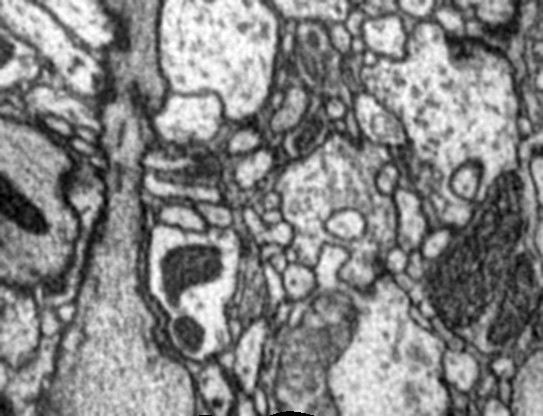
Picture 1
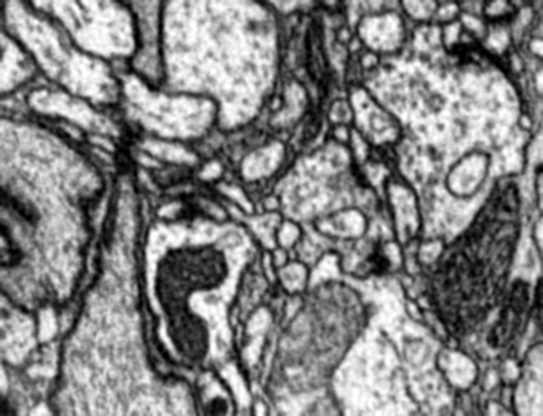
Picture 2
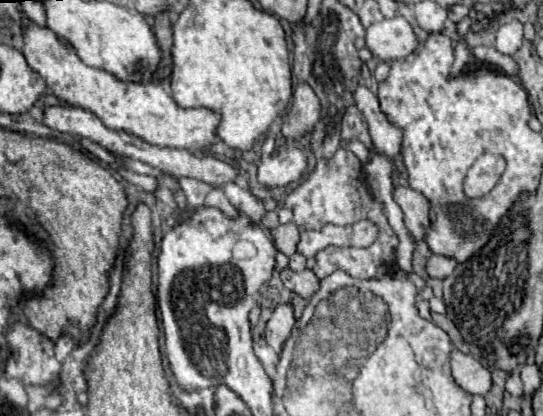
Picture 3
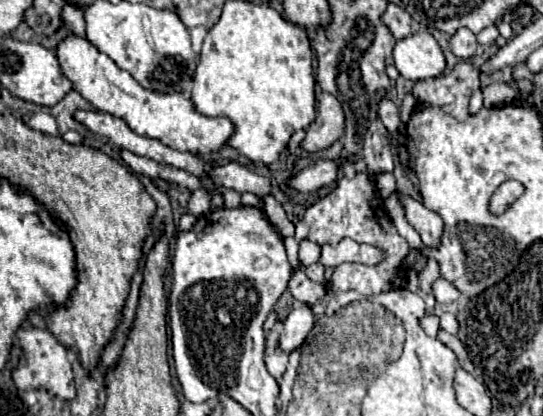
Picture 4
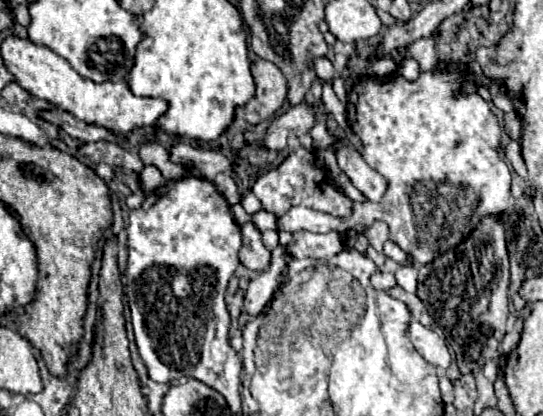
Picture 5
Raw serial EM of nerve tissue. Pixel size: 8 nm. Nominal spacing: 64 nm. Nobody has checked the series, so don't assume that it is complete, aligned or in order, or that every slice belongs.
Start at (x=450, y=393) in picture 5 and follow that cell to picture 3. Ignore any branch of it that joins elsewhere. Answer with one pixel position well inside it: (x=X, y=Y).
(x=478, y=406)

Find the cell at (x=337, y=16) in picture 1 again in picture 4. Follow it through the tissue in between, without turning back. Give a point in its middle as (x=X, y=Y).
(x=304, y=8)

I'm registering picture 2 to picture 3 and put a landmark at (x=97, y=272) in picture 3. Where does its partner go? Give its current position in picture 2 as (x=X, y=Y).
(x=81, y=258)

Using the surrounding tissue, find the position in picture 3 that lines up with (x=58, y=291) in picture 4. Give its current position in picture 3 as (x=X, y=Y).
(x=45, y=294)

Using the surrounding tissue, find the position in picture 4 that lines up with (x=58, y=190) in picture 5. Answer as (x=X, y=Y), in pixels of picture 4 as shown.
(x=110, y=203)

